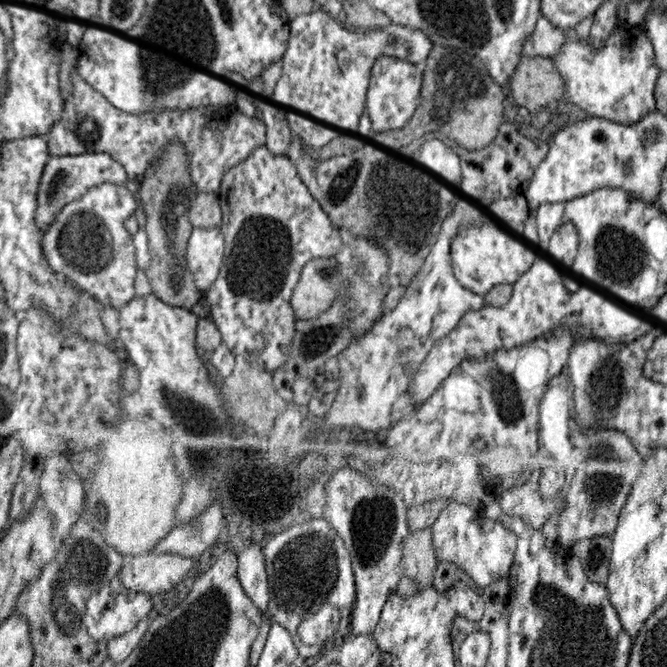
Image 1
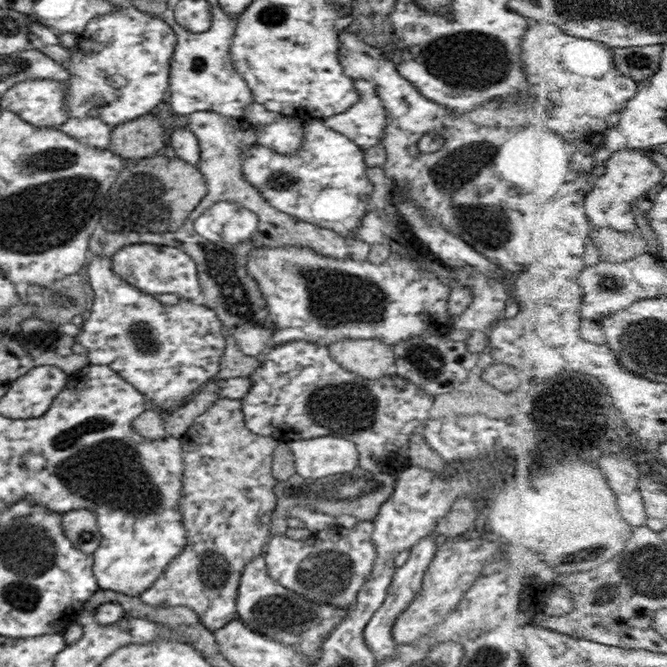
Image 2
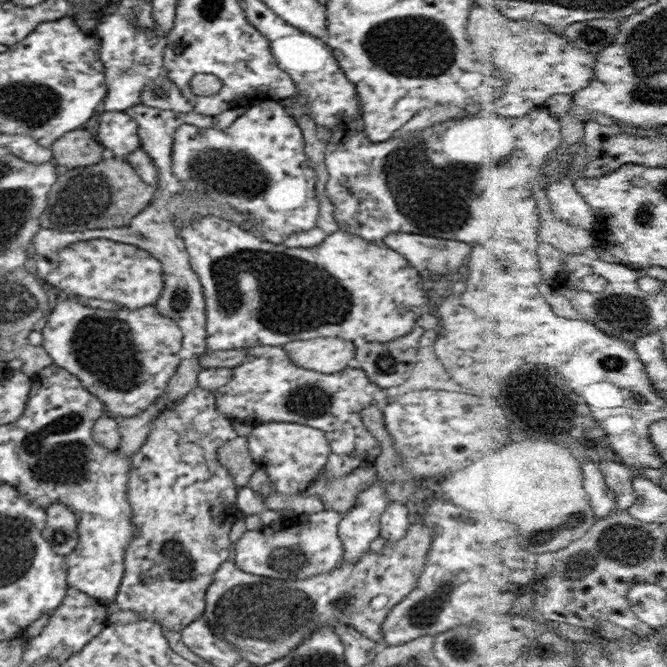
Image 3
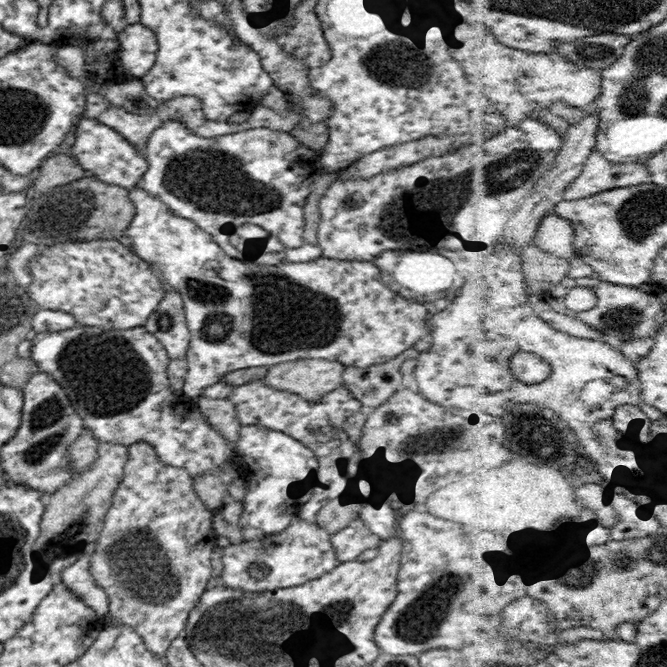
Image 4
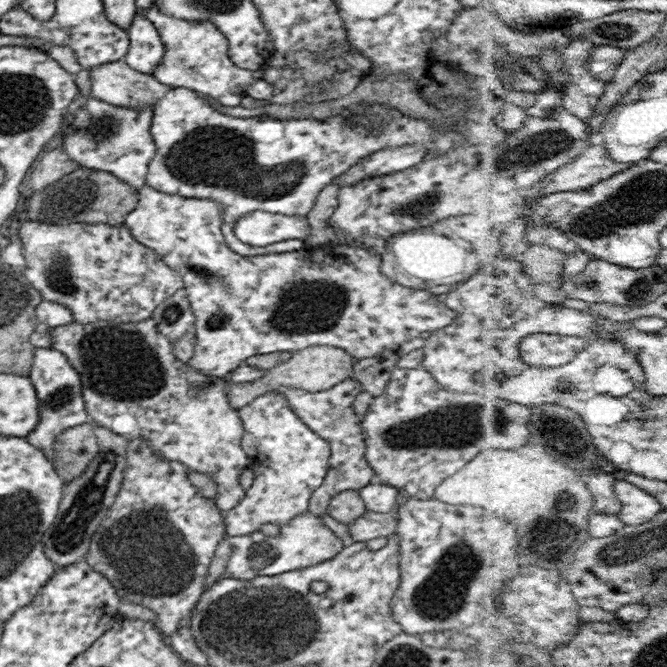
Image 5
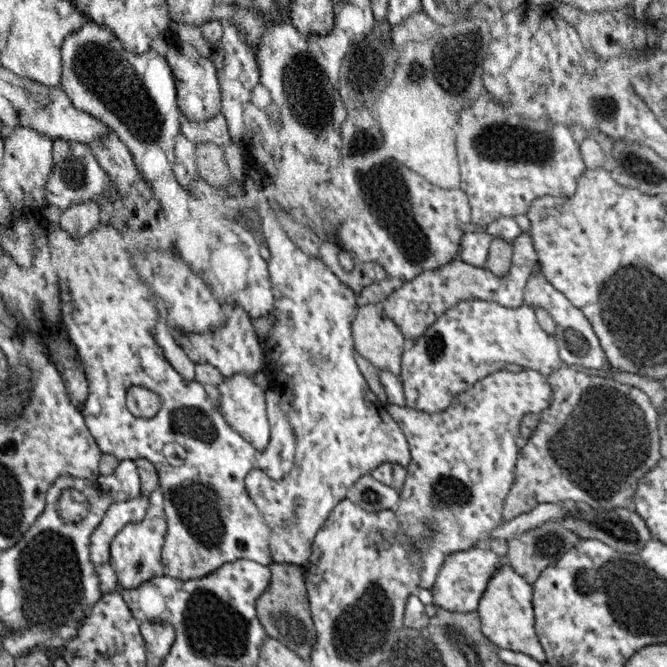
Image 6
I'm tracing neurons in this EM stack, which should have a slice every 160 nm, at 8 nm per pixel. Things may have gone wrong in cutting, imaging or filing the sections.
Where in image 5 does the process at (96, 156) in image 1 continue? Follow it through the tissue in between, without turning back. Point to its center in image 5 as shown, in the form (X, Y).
(242, 630)

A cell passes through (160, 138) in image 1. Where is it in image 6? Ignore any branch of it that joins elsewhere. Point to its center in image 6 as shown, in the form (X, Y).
(597, 441)

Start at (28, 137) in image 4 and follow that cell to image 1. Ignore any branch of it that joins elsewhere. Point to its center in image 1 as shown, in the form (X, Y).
(616, 82)

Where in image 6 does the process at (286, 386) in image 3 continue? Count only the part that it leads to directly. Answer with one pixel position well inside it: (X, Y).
(417, 304)

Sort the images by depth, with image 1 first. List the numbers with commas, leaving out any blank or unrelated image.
1, 2, 3, 4, 5, 6

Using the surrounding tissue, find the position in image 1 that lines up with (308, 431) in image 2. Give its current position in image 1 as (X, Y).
(231, 228)

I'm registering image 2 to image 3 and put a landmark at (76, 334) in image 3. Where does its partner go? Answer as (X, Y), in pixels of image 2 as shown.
(116, 332)

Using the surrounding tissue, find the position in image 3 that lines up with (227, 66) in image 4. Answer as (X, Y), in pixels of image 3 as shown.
(236, 52)

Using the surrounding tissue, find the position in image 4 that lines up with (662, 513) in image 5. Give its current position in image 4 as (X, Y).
(650, 530)

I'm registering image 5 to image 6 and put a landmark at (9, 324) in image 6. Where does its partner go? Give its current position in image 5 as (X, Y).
(447, 29)

